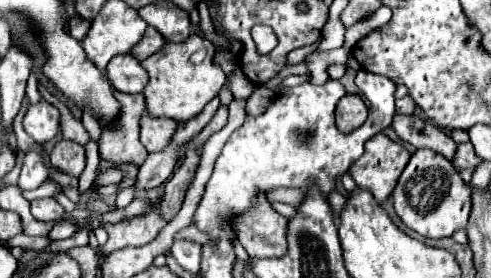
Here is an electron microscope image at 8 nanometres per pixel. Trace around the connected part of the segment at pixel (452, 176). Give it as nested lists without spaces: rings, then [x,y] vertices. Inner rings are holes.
[[[418,148],[412,154],[408,166],[404,168],[398,180],[392,198],[394,198],[394,210],[402,218],[402,222],[426,238],[438,240],[452,236],[456,230],[466,228],[470,214],[470,186],[462,180],[454,164],[442,158],[440,154],[434,154],[434,150]],[[428,198],[430,198],[430,210],[428,210]]]

